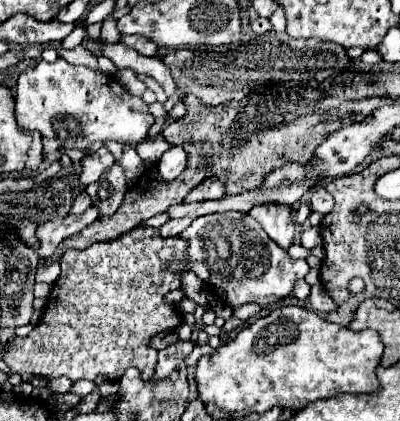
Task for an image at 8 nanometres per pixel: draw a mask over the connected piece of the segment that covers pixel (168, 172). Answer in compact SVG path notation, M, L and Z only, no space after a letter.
M180 146L170 148L168 152L164 152L164 156L158 162L158 172L162 176L162 182L170 184L172 180L178 178L178 174L186 168L186 152Z

